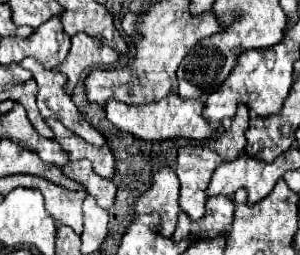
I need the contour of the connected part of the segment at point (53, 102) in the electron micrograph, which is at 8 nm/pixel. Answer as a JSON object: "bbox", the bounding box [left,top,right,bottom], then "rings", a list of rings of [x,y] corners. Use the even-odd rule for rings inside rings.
{"bbox":[21,58,107,146],"rings":[[[25,58],[21,62],[23,68],[33,72],[35,82],[39,84],[39,96],[37,96],[37,106],[41,110],[41,116],[55,118],[63,122],[69,130],[79,134],[83,140],[95,146],[103,146],[107,140],[101,132],[97,132],[77,110],[73,104],[71,96],[65,92],[65,74],[57,70],[45,70],[37,60]]]}

